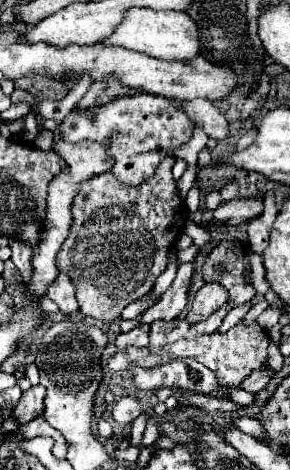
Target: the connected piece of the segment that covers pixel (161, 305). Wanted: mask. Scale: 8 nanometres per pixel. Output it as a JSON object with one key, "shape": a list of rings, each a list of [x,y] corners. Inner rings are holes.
{"shape":[[[186,262],[178,268],[178,274],[174,278],[174,282],[170,284],[170,288],[162,294],[160,302],[154,304],[152,308],[148,308],[144,314],[140,314],[138,322],[140,324],[152,324],[156,320],[174,320],[182,314],[182,310],[188,304],[188,292],[190,292],[190,284],[192,284],[192,276],[194,276],[196,264],[194,262]]]}

